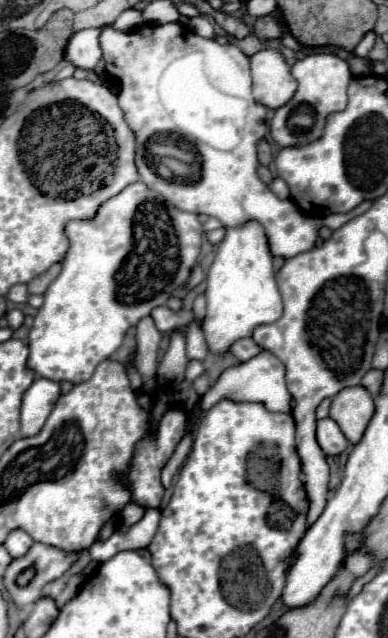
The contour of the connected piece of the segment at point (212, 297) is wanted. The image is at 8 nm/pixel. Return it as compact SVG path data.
M246 222L240 228L228 228L224 240L220 242L220 248L216 252L216 258L208 270L206 278L206 318L202 320L202 332L206 338L206 346L214 354L226 354L230 346L240 340L252 336L254 328L260 324L272 324L282 316L282 298L276 286L274 268L272 268L272 254L268 250L264 228L258 222Z

